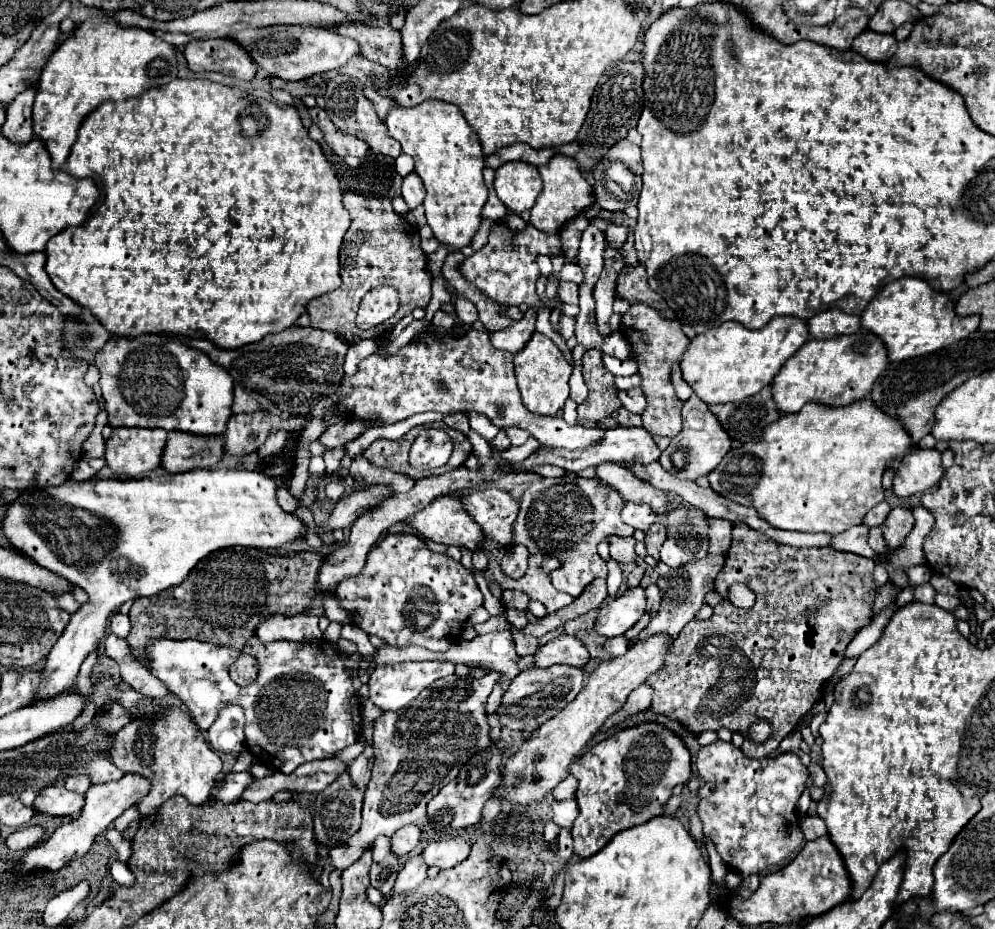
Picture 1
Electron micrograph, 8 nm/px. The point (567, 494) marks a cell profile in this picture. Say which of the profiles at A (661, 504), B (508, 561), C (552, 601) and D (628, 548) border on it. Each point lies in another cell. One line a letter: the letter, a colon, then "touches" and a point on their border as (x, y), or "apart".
A: touches (611, 486)
B: touches (524, 546)
C: touches (553, 570)
D: touches (620, 535)

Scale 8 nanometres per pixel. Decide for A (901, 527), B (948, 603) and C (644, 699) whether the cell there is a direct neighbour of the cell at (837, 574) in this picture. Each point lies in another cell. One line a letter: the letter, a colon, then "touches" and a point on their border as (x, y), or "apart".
A: apart
B: apart
C: touches (652, 693)

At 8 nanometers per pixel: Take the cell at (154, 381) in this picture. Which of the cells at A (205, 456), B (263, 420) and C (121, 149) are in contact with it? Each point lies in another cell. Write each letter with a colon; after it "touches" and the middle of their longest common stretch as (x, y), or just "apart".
A: touches (194, 433)
B: touches (226, 423)
C: touches (141, 334)

